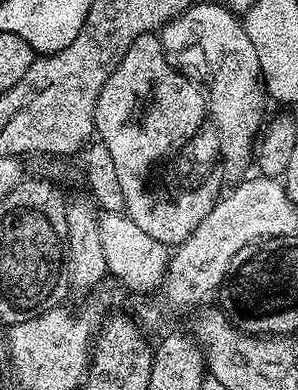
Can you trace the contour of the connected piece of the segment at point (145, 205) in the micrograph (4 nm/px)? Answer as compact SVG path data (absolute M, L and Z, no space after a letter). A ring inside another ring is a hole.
M159 35L143 36L126 50L122 62L110 74L96 107L95 135L99 143L110 150L118 179L122 185L124 215L141 228L150 238L169 246L183 244L210 214L218 199L216 184L200 188L199 192L167 200L147 193L144 179L153 175L152 167L177 153L189 143L192 135L206 124L206 96L202 88L187 80L164 57L166 45ZM217 191L217 192L216 192Z

